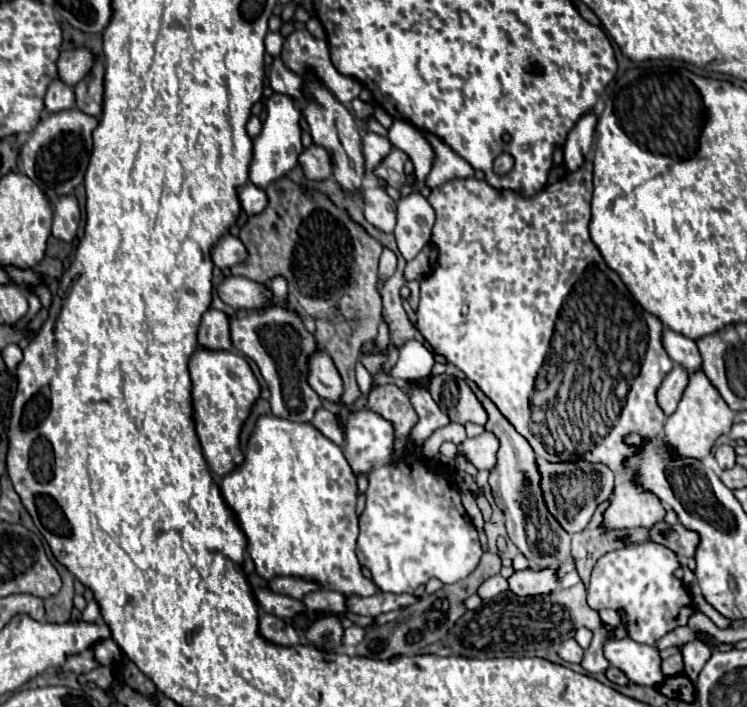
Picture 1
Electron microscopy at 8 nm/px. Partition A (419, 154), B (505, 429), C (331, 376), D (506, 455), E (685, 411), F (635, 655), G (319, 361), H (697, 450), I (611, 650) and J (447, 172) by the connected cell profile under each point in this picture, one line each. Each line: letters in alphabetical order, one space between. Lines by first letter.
A
B D
C G
E H
F I
J

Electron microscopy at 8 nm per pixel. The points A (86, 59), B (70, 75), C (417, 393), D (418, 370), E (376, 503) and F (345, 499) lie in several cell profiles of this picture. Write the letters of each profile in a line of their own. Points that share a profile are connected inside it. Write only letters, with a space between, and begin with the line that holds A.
A B
C
D
E
F

